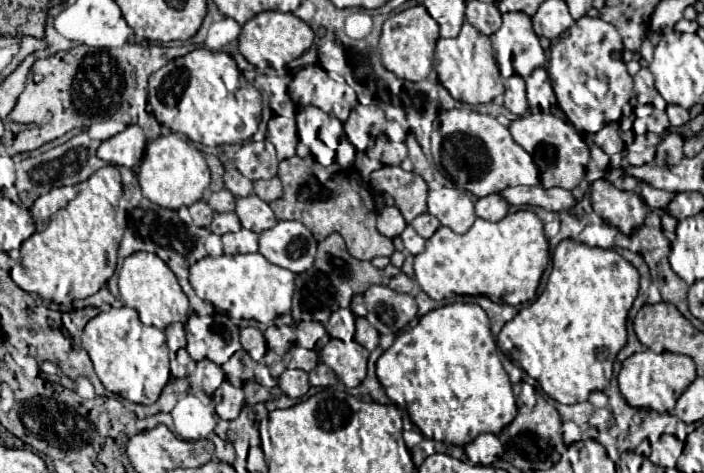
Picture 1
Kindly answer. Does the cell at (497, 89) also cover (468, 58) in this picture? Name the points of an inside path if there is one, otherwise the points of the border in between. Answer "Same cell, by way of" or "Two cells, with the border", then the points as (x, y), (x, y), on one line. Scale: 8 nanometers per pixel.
Same cell, by way of (493, 92), (485, 75), (474, 70)

